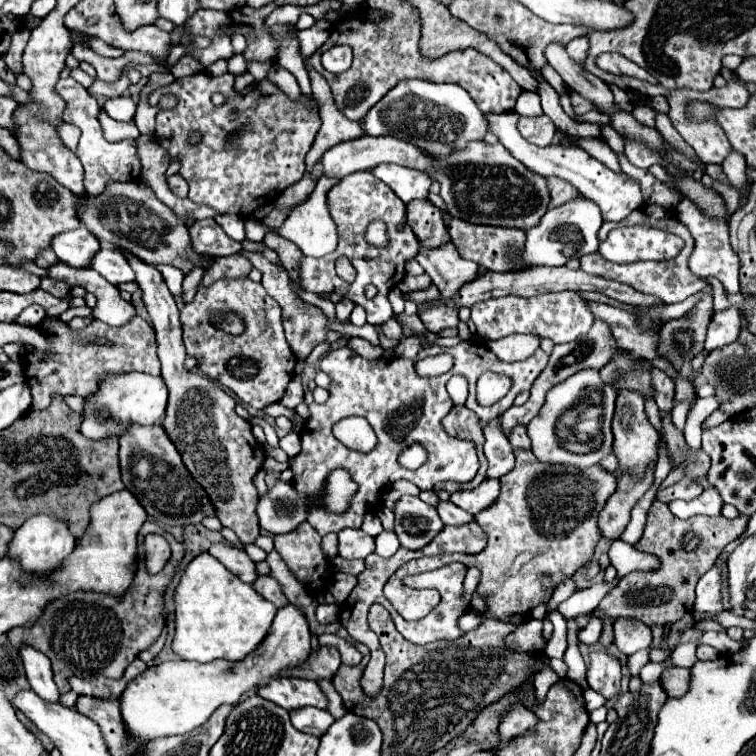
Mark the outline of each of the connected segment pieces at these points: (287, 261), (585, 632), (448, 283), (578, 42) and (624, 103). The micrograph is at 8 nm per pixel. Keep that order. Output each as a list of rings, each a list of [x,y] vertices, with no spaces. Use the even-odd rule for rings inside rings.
[[[271,232],[265,234],[263,244],[269,246],[269,248],[273,248],[273,250],[279,254],[283,266],[289,270],[289,276],[291,276],[293,280],[297,280],[297,278],[299,278],[299,258],[303,256],[301,250],[299,250],[293,242],[281,238],[279,234],[271,234]]]
[[[591,616],[591,620],[587,622],[587,626],[579,632],[579,640],[583,644],[595,644],[599,640],[599,634],[601,634],[601,620]]]
[[[451,242],[443,244],[443,248],[423,248],[423,244],[419,244],[415,260],[431,276],[443,300],[449,300],[463,284],[475,280],[479,272],[479,266],[461,258]]]
[[[589,35],[587,36],[578,36],[569,42],[566,46],[566,51],[569,56],[583,66],[584,60],[589,49]]]
[[[607,84],[609,86],[609,90],[613,92],[613,96],[615,97],[615,104],[617,106],[621,106],[623,110],[627,110],[627,112],[631,112],[631,100],[625,96],[625,92],[619,88],[619,86],[613,86],[613,84]]]

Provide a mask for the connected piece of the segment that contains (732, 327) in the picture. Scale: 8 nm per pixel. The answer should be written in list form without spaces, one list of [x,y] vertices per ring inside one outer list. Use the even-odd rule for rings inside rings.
[[[737,308],[727,310],[715,310],[711,316],[711,322],[707,326],[707,338],[705,338],[705,350],[721,348],[725,344],[731,344],[739,336],[741,320],[739,320]]]

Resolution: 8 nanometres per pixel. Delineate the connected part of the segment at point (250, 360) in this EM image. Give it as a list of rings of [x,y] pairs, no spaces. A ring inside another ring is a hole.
[[[237,278],[219,280],[207,288],[199,286],[195,300],[181,310],[181,328],[187,354],[199,360],[199,370],[235,392],[247,406],[261,410],[267,404],[283,398],[287,382],[295,374],[297,358],[285,340],[281,306],[265,292],[261,284],[249,278]],[[225,312],[239,314],[245,324],[243,334],[235,336],[213,326],[211,316]]]

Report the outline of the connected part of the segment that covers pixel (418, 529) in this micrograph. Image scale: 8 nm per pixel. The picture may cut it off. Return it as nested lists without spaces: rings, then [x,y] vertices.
[[[401,496],[393,504],[395,534],[401,546],[409,550],[423,548],[443,528],[435,506],[425,504],[419,496]]]

